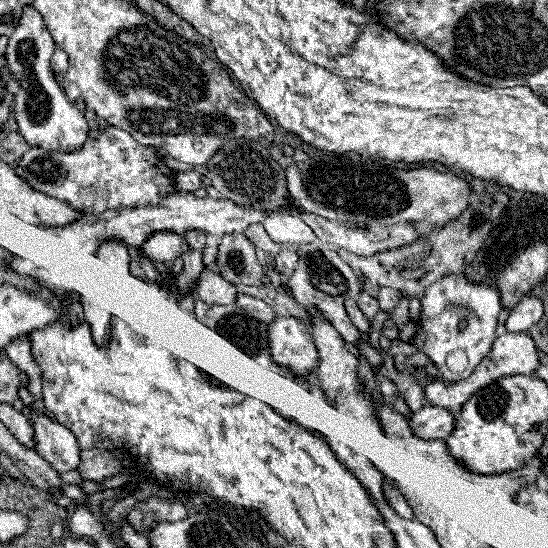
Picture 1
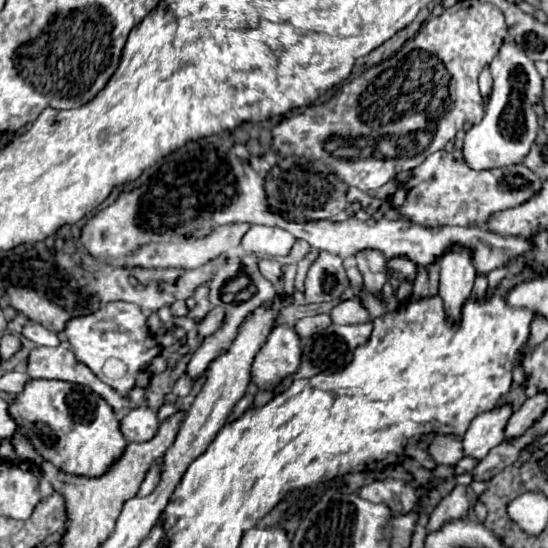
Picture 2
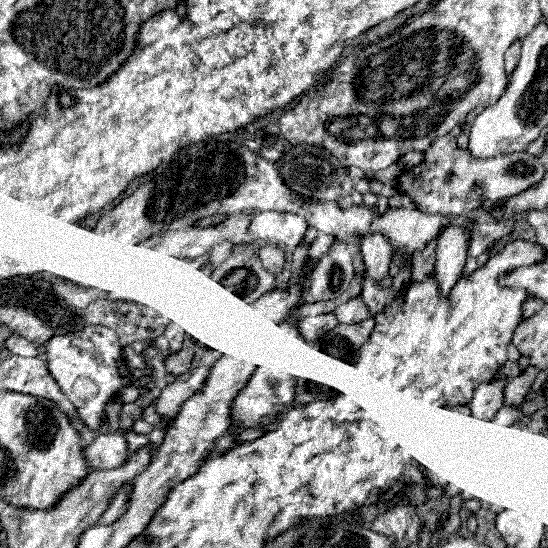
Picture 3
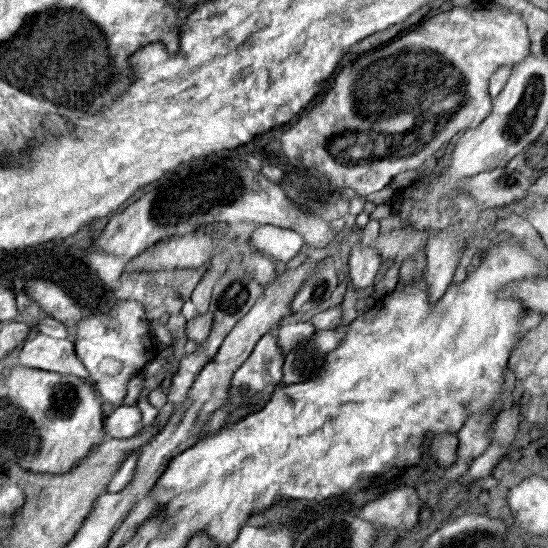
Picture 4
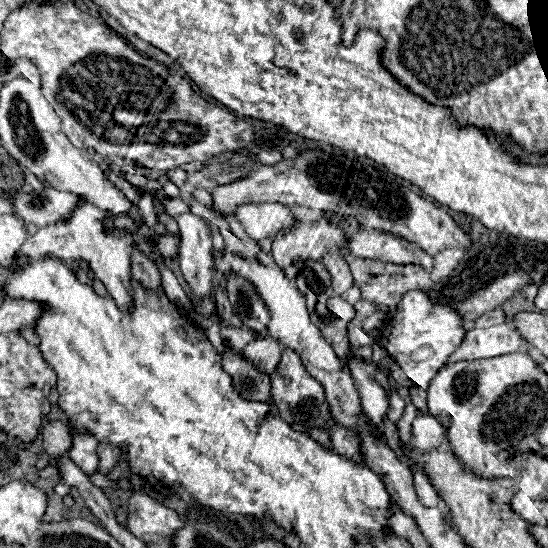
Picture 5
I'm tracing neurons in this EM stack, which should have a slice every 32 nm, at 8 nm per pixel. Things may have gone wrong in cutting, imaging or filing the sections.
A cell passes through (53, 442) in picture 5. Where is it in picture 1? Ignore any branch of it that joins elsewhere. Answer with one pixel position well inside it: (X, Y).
(13, 420)

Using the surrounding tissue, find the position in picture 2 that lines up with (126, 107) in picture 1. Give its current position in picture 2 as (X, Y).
(430, 129)

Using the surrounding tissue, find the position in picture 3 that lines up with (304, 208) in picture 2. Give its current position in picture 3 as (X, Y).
(313, 190)

